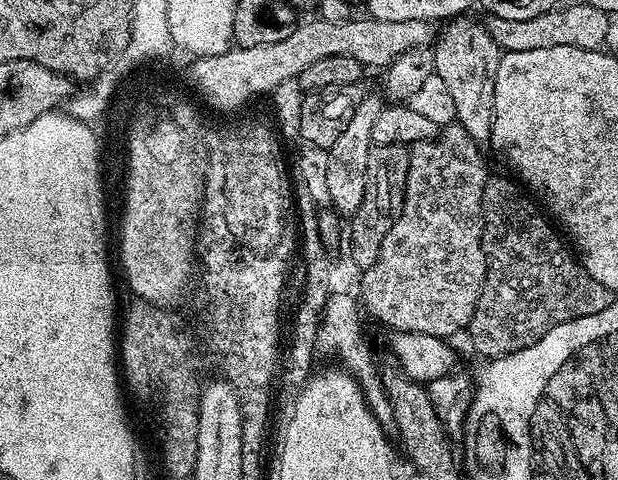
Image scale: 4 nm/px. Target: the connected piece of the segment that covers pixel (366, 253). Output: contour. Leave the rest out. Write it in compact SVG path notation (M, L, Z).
M373 144L368 151L367 181L364 185L363 202L349 218L350 223L350 257L364 271L376 263L380 255L380 247L384 243L384 235L392 231L396 219L402 210L406 181L398 181L398 169L390 165L390 157L382 157L382 145Z

